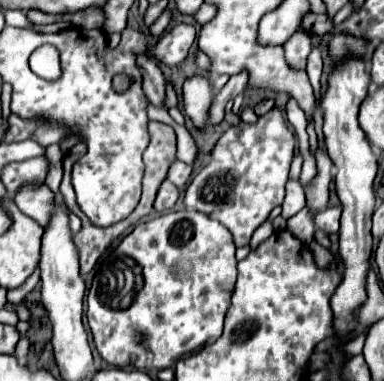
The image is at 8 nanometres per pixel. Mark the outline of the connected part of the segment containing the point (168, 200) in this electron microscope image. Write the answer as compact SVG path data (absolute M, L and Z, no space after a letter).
M165 180L157 192L157 198L155 198L155 210L157 212L165 212L165 210L171 210L175 206L179 198L179 188L175 188L169 180Z

